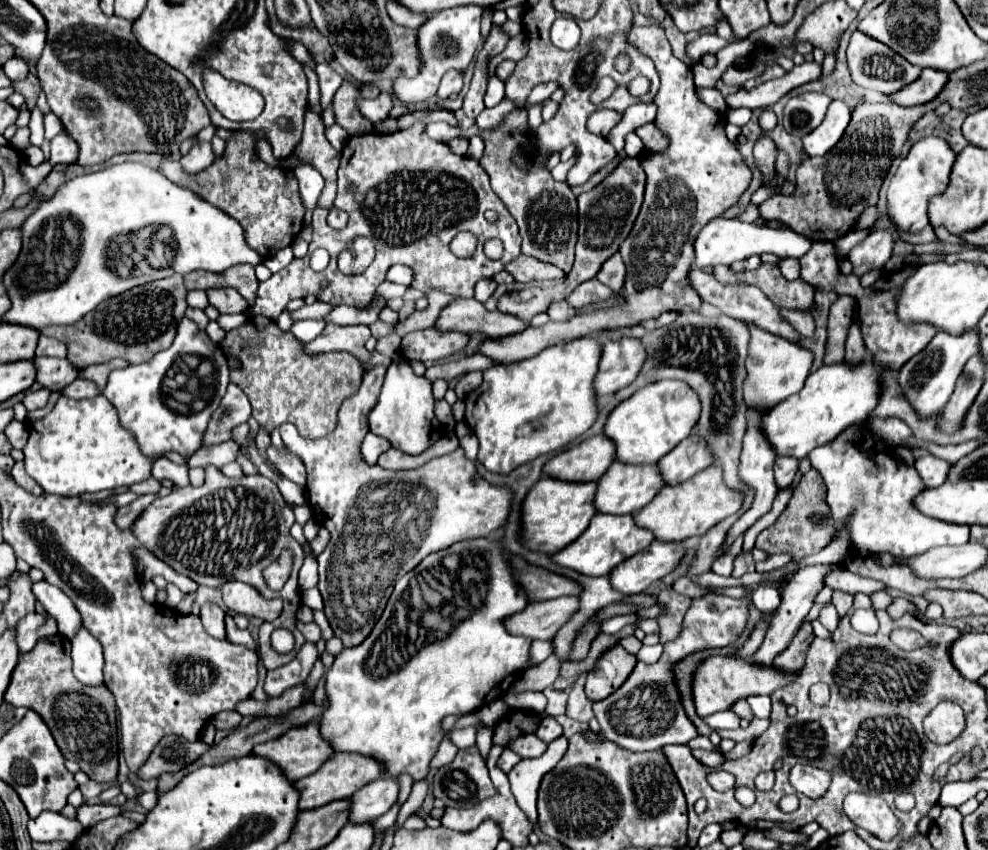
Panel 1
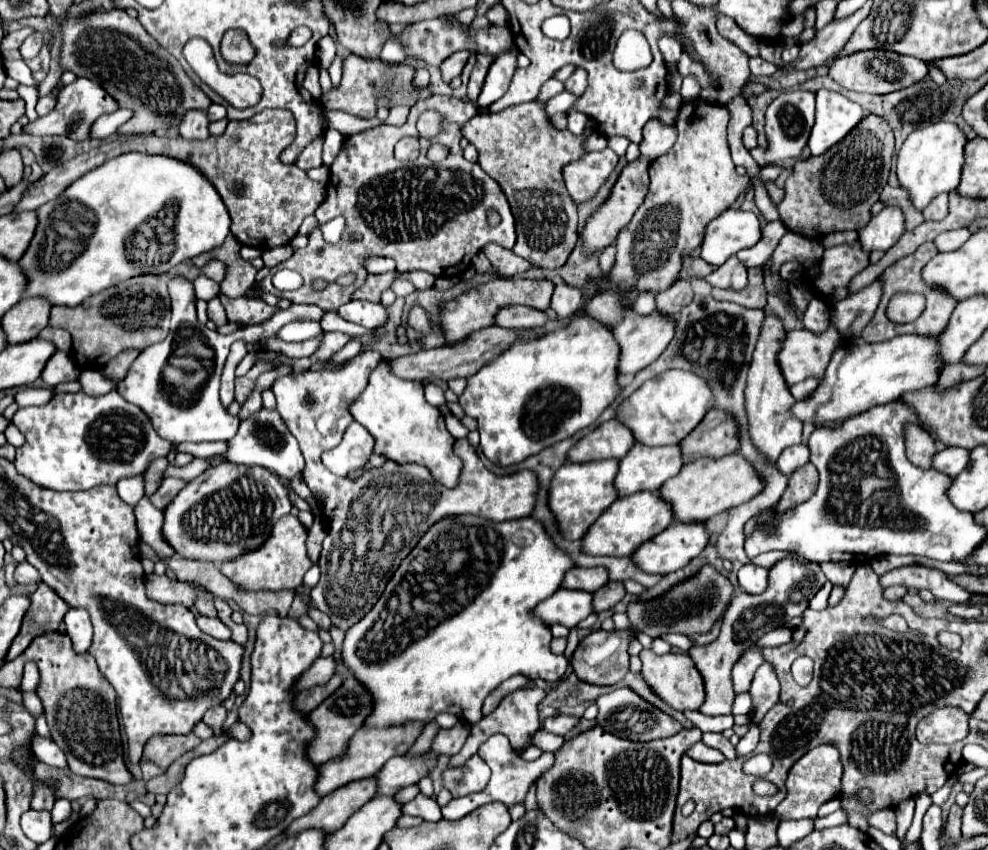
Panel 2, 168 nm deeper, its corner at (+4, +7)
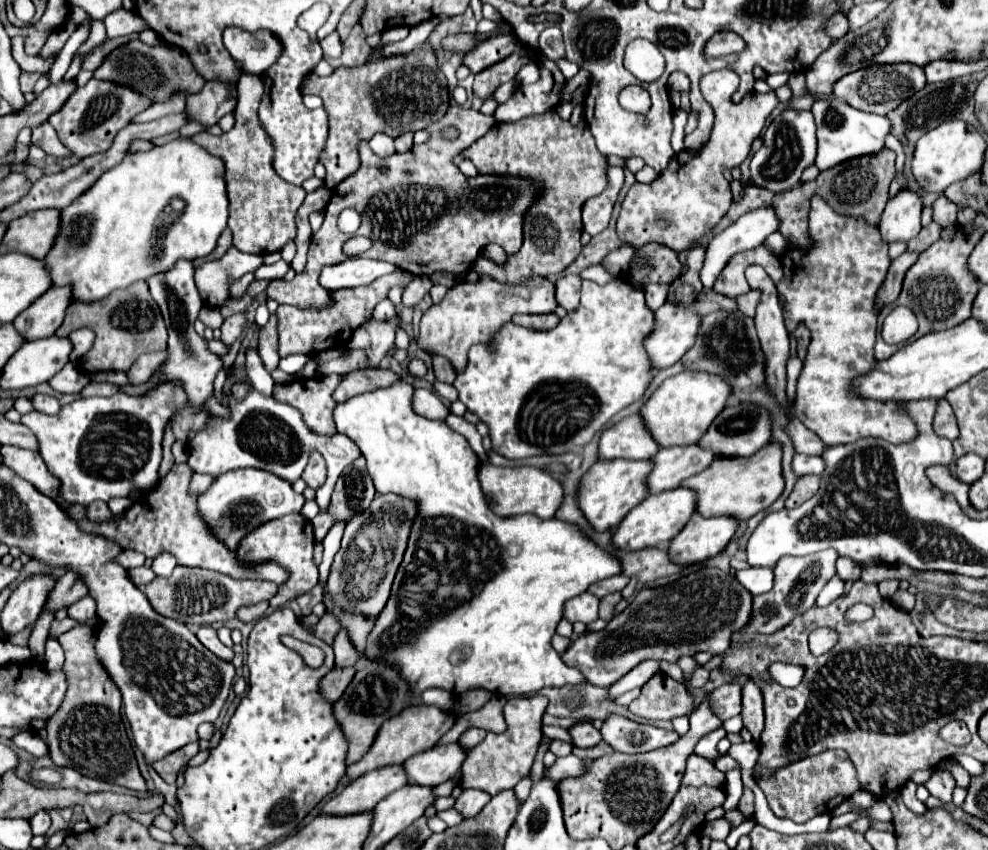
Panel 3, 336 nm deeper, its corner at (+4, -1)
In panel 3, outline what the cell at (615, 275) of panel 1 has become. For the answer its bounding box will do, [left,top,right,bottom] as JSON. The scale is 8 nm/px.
[602,245,634,277]

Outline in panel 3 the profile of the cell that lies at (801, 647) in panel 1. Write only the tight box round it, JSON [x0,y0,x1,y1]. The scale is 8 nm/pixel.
[742,683,764,743]

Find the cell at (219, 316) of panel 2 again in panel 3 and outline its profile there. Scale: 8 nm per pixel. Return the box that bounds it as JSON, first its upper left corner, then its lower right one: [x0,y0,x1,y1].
[198,307,222,329]

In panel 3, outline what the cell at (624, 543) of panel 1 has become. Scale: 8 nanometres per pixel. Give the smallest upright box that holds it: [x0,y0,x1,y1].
[614,487,696,551]

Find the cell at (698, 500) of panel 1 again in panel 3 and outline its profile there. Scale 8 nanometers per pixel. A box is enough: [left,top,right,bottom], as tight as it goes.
[682,443,784,521]

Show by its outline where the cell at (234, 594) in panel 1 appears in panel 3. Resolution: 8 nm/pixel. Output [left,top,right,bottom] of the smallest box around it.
[238,513,318,607]

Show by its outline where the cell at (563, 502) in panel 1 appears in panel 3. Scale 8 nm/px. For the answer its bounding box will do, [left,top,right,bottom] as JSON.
[580,459,652,531]

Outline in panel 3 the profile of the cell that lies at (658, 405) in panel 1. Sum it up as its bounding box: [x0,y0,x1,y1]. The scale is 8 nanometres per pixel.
[640,371,730,447]

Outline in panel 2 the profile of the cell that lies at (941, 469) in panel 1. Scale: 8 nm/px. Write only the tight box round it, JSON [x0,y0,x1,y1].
[932,447,968,477]

